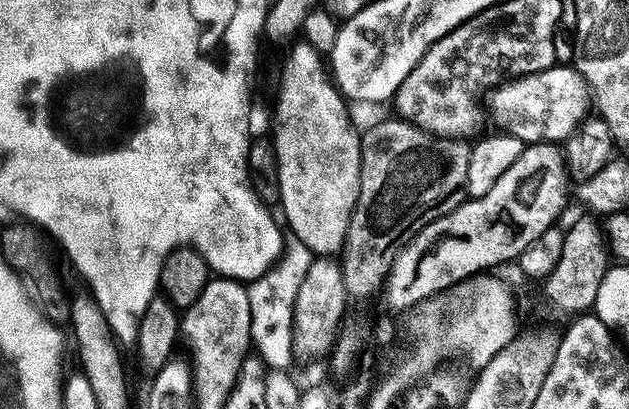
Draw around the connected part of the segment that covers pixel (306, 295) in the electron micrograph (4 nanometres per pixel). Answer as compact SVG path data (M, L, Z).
M322 257L322 267L309 267L304 275L300 287L296 293L294 307L292 309L292 337L291 337L291 364L296 368L304 369L314 364L318 359L322 360L331 352L335 342L340 322L345 308L348 306L348 294L343 285L341 268L329 258Z

